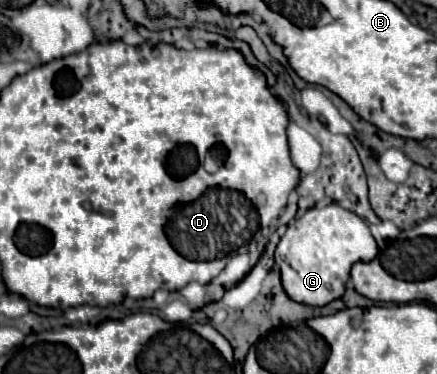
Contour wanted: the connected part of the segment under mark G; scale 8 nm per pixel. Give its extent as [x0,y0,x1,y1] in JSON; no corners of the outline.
[275,205,377,307]

